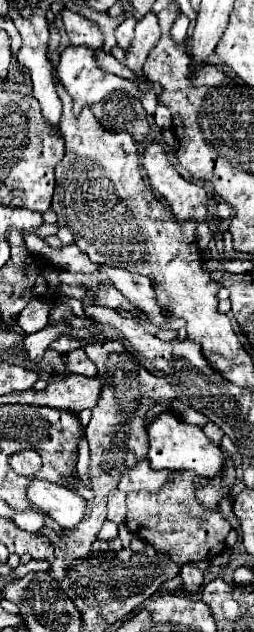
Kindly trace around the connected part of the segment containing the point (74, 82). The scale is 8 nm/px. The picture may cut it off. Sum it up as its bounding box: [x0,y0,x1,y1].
[57,46,157,114]

